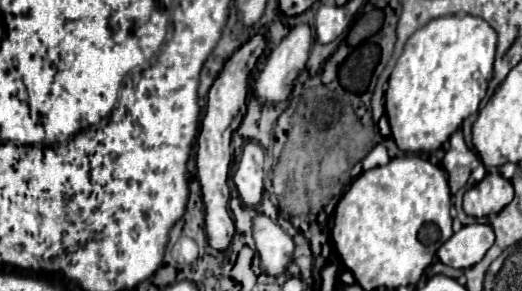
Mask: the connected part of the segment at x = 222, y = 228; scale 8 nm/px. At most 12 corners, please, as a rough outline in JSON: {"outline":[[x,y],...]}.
{"outline":[[252,35],[208,93],[198,181],[208,245],[226,253],[230,137],[246,113],[250,73],[268,47]]}

